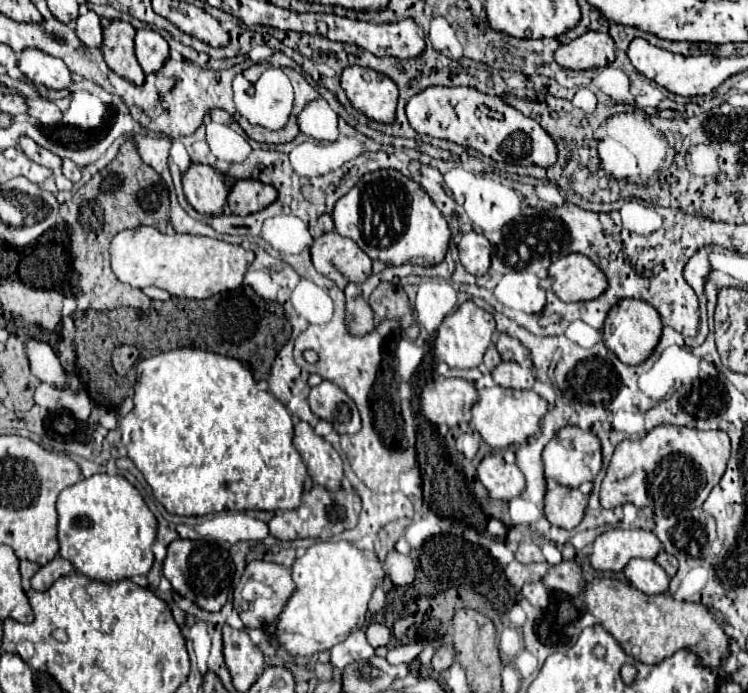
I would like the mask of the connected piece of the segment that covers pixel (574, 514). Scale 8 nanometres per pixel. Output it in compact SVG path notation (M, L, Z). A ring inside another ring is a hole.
M556 485L554 489L546 491L544 515L552 525L572 529L582 521L586 503L588 503L588 499L580 489Z

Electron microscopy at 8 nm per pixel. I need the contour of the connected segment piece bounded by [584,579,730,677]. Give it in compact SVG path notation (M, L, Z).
M596 579L584 587L584 605L586 611L590 611L600 625L616 637L630 657L646 665L658 665L658 661L672 657L678 649L690 649L702 665L714 669L720 677L726 675L722 673L722 661L730 655L730 635L724 631L724 621L702 603L674 601L664 595L646 595L616 579Z

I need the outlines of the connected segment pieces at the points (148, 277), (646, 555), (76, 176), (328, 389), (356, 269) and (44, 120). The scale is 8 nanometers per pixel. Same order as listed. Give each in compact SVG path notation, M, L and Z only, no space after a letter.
M136 227L120 231L112 239L110 259L116 279L130 287L144 289L154 285L176 297L208 299L216 293L236 289L252 265L254 253L212 237L160 233L156 227Z
M610 529L596 537L590 555L590 565L596 571L622 571L624 565L634 559L654 559L662 543L652 531L644 529Z
M64 159L64 161L62 161L62 173L64 173L72 183L78 183L78 181L80 181L80 169L78 169L70 159Z
M322 381L310 391L310 407L320 417L334 425L334 431L342 433L358 433L362 427L360 413L354 401L332 381Z
M336 231L316 237L310 255L316 271L332 279L340 289L346 283L364 283L372 271L372 259L352 239Z
M28 97L28 115L36 117L42 125L56 125L62 119L62 111L44 97Z

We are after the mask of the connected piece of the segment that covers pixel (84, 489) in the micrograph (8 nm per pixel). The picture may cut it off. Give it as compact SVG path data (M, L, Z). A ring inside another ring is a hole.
M92 475L64 489L58 497L58 541L60 555L68 559L76 571L94 581L122 581L148 575L156 539L156 519L144 499L120 475Z

